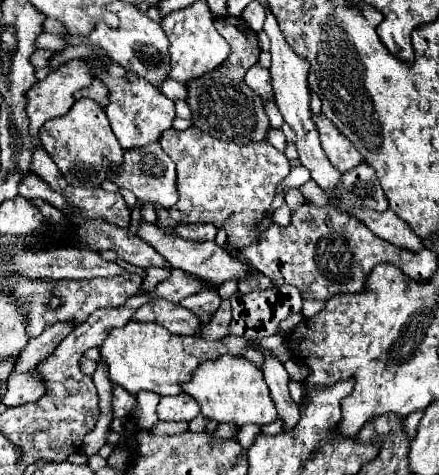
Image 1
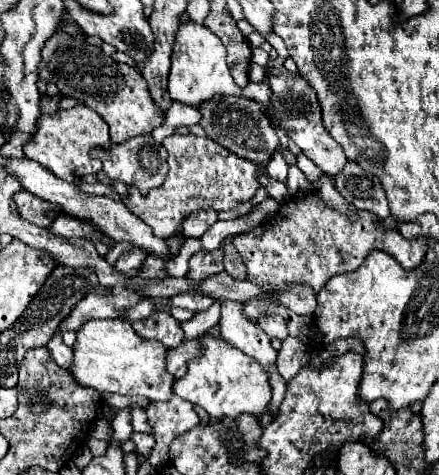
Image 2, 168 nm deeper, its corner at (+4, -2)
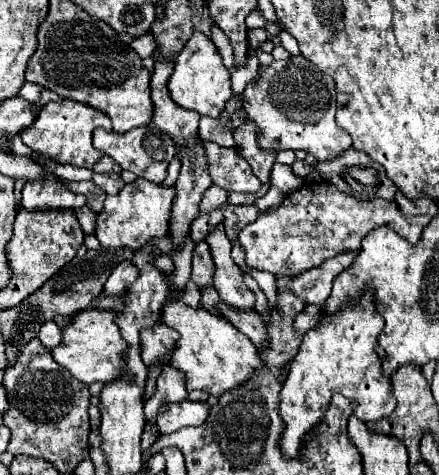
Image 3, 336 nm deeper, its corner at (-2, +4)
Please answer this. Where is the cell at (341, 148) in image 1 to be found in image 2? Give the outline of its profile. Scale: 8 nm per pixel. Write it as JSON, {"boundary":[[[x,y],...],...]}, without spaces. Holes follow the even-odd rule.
{"boundary":[[[284,66],[274,68],[270,74],[270,86],[272,86],[272,114],[282,122],[282,126],[288,130],[290,138],[294,140],[294,144],[326,174],[336,176],[344,164],[348,162],[344,156],[342,146],[338,146],[338,142],[334,142],[334,138],[328,134],[328,130],[322,124],[322,110],[318,106],[316,94],[314,90],[310,90],[308,82],[302,76],[294,76],[290,74]]]}

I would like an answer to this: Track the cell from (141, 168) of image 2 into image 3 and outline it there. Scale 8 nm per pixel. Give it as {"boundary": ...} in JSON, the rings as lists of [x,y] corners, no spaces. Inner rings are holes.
{"boundary":[[[152,122],[146,124],[146,126],[132,128],[126,134],[116,134],[116,132],[106,132],[102,128],[96,128],[94,130],[94,148],[112,156],[114,162],[122,170],[130,170],[136,176],[146,178],[154,184],[160,184],[166,178],[168,164],[176,156],[176,146],[174,146],[172,138],[166,132],[160,132],[160,128],[156,128]]]}

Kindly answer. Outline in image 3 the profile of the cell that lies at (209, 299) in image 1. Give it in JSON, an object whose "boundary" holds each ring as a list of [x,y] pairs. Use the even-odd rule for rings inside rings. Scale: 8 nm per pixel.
{"boundary":[[[198,242],[192,254],[192,280],[202,288],[206,284],[212,284],[212,272],[214,272],[214,264],[212,264],[210,248],[206,242]]]}

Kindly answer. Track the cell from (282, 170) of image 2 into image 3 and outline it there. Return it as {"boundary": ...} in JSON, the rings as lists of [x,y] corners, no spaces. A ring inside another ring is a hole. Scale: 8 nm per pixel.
{"boundary":[[[274,164],[272,174],[270,174],[270,184],[276,186],[276,188],[280,188],[284,194],[288,194],[288,192],[294,192],[296,188],[300,188],[300,184],[304,184],[304,182],[302,182],[302,178],[298,178],[298,176],[292,174],[290,166]]]}

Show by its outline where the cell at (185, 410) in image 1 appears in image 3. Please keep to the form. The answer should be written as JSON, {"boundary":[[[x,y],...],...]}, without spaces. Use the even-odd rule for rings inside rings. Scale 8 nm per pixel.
{"boundary":[[[192,400],[164,404],[164,408],[160,408],[158,428],[162,434],[172,434],[186,426],[200,426],[206,420],[208,410],[210,406],[206,402],[202,404],[202,402],[192,402]]]}

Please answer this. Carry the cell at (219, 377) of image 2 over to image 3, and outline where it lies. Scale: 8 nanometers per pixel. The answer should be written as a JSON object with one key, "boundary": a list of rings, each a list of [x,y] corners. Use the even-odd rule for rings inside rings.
{"boundary":[[[168,300],[162,308],[160,322],[174,328],[180,338],[176,340],[176,348],[172,352],[170,364],[184,372],[184,386],[186,390],[204,390],[212,396],[220,396],[242,384],[250,376],[254,376],[256,368],[260,368],[258,350],[252,340],[234,328],[228,320],[210,314],[204,308],[192,308],[182,300]]]}

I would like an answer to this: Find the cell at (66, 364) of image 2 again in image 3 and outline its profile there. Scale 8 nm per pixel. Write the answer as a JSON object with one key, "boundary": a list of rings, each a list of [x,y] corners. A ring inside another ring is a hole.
{"boundary":[[[52,320],[44,322],[38,330],[38,340],[46,346],[46,348],[54,348],[56,344],[60,344],[60,326],[54,324]]]}

